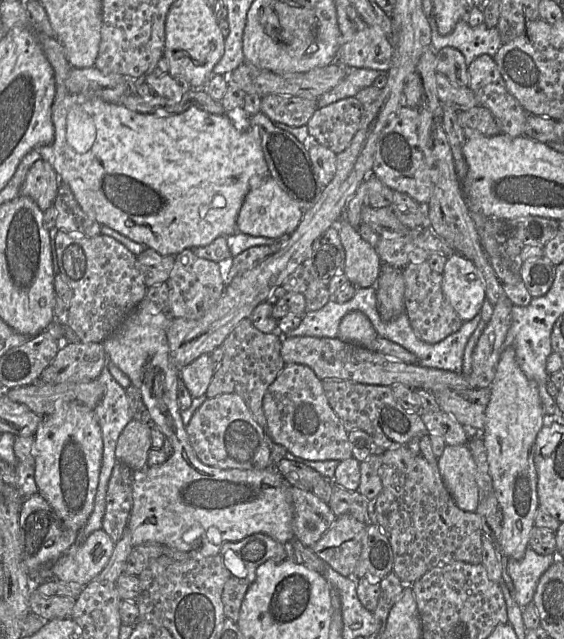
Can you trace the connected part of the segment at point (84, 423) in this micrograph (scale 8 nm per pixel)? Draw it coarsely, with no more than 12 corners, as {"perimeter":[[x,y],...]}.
{"perimeter":[[69,403],[34,435],[38,493],[70,530],[93,511],[94,410]]}

